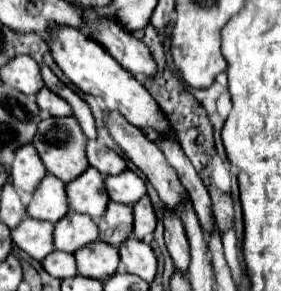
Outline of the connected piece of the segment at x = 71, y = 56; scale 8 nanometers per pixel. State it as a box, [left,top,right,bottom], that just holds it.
[46,26,170,140]

